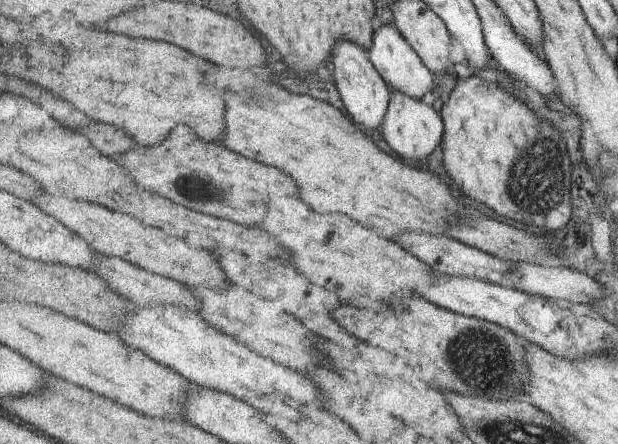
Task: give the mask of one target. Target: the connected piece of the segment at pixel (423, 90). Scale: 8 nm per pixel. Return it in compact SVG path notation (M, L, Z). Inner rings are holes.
M393 21L383 24L377 30L377 34L373 36L373 48L368 51L370 59L384 79L388 81L391 90L397 88L397 90L401 90L409 96L417 96L417 98L429 97L432 91L437 90L436 84L433 83L433 80L436 79L433 78L434 73L427 68L423 58L417 54L417 50L409 44Z

